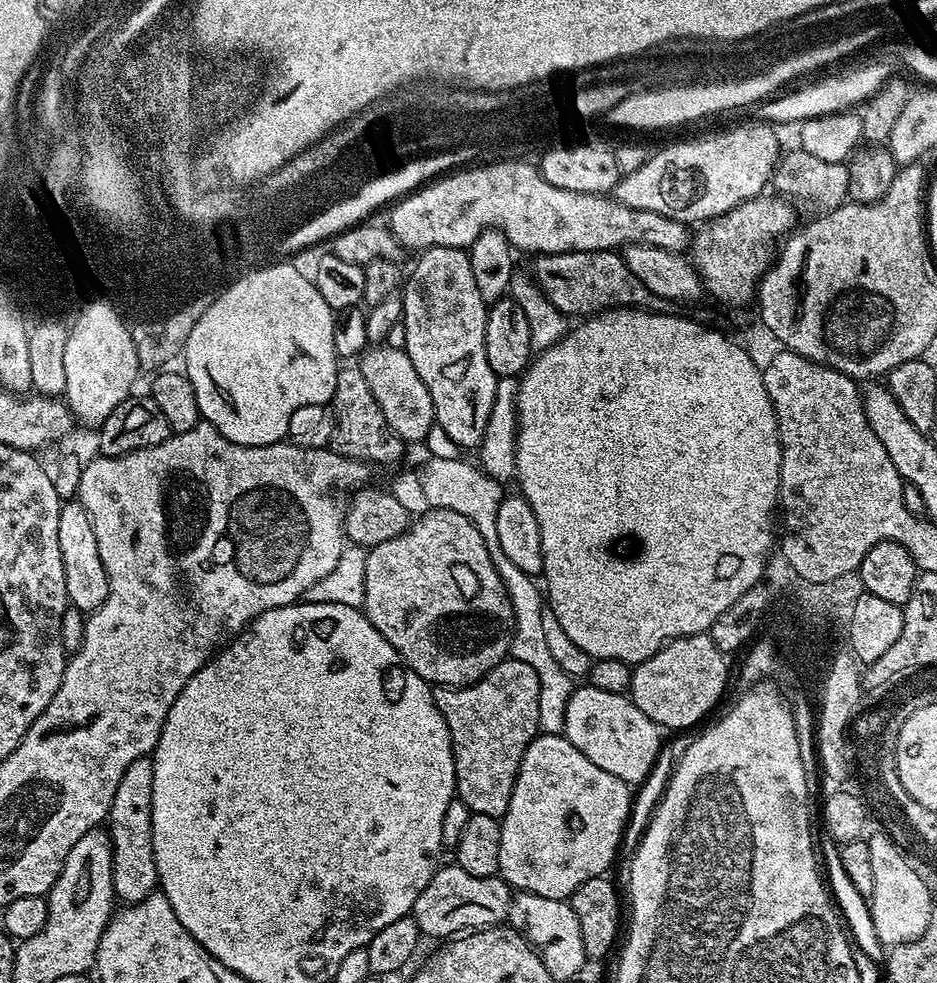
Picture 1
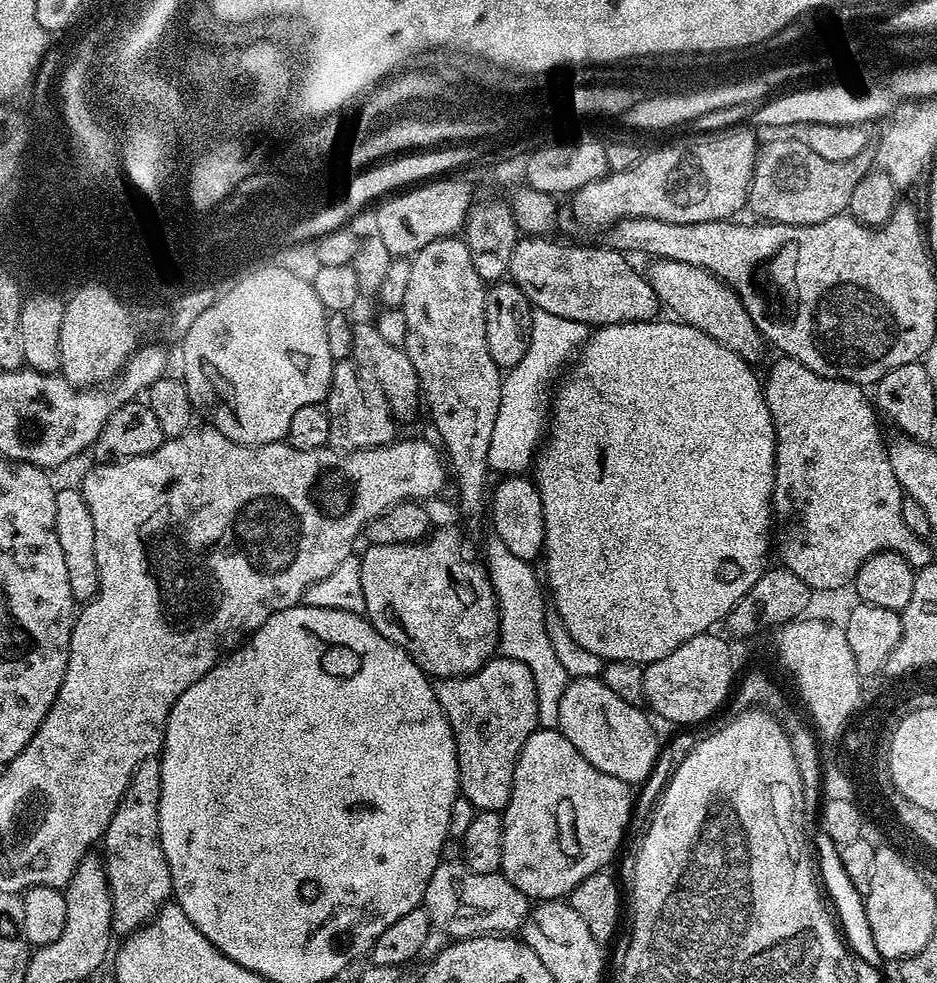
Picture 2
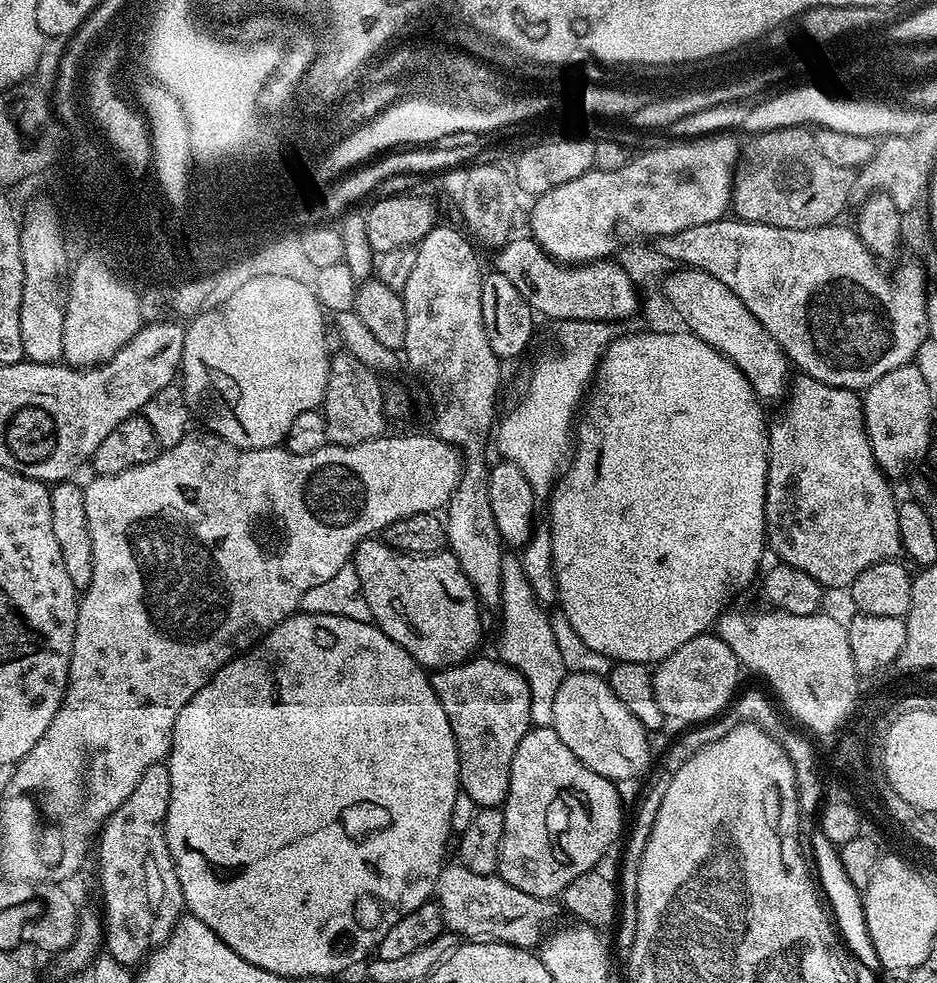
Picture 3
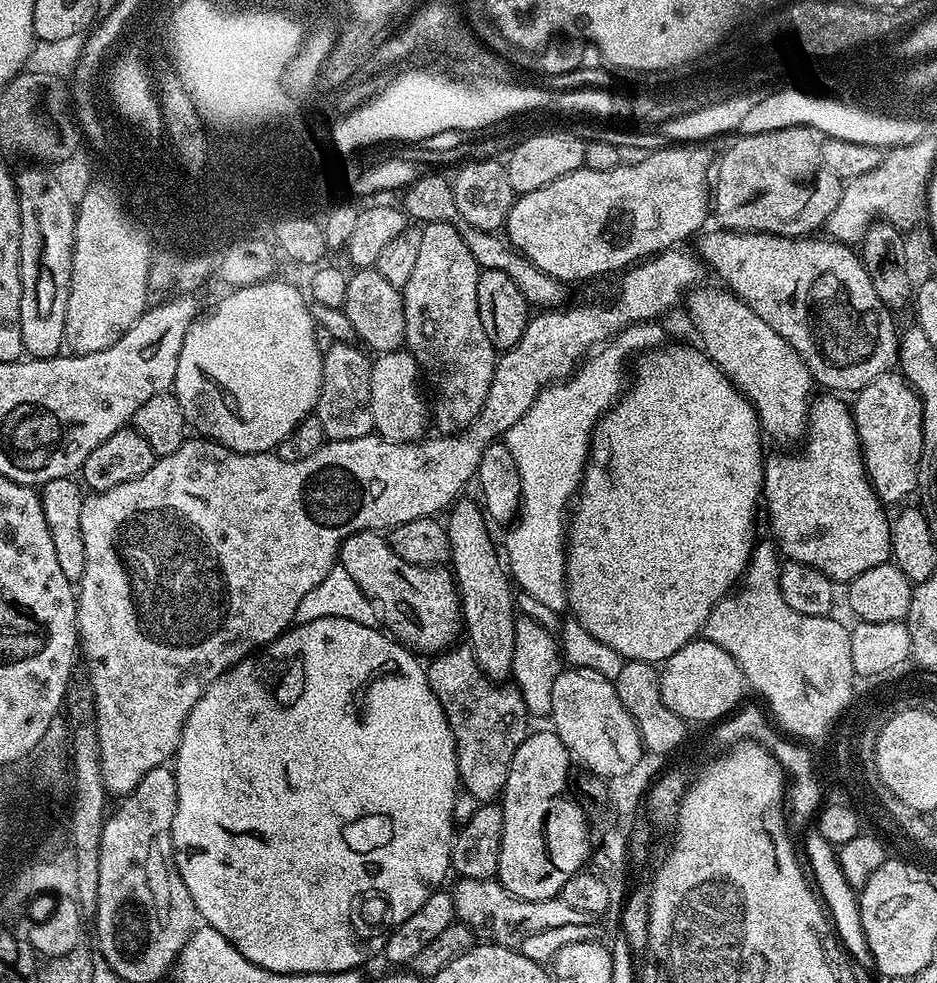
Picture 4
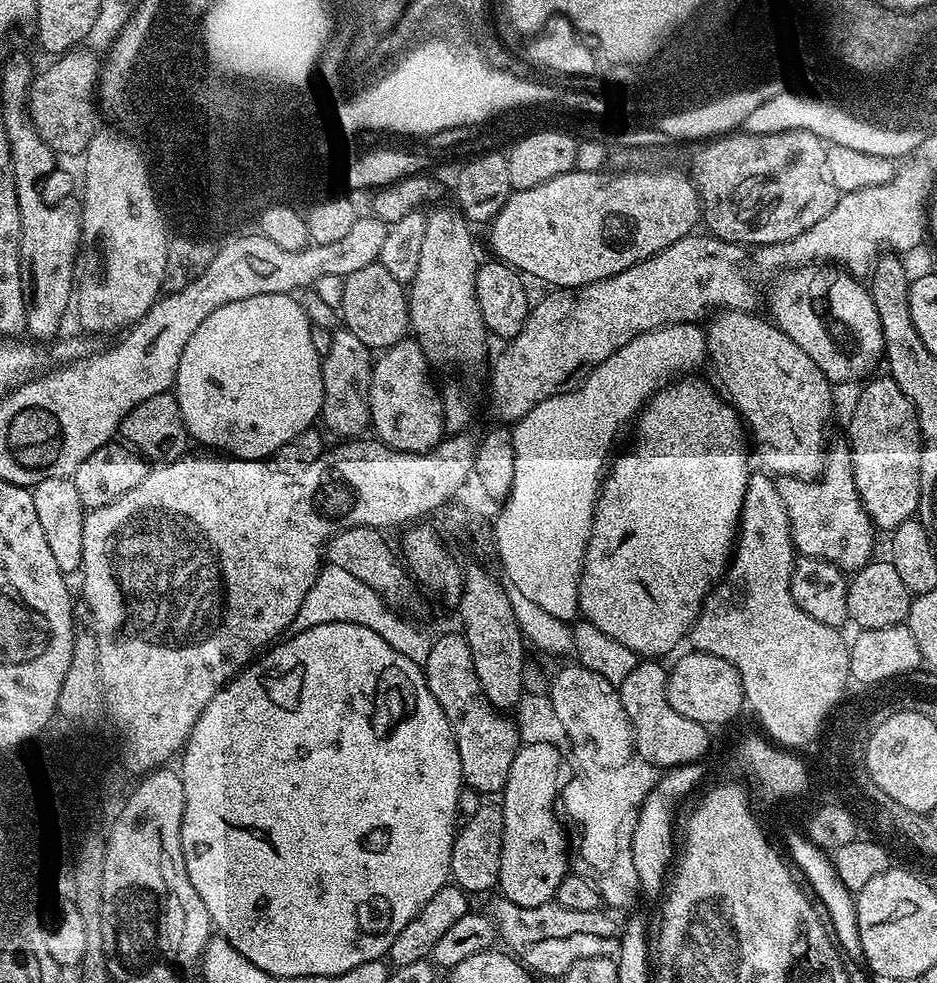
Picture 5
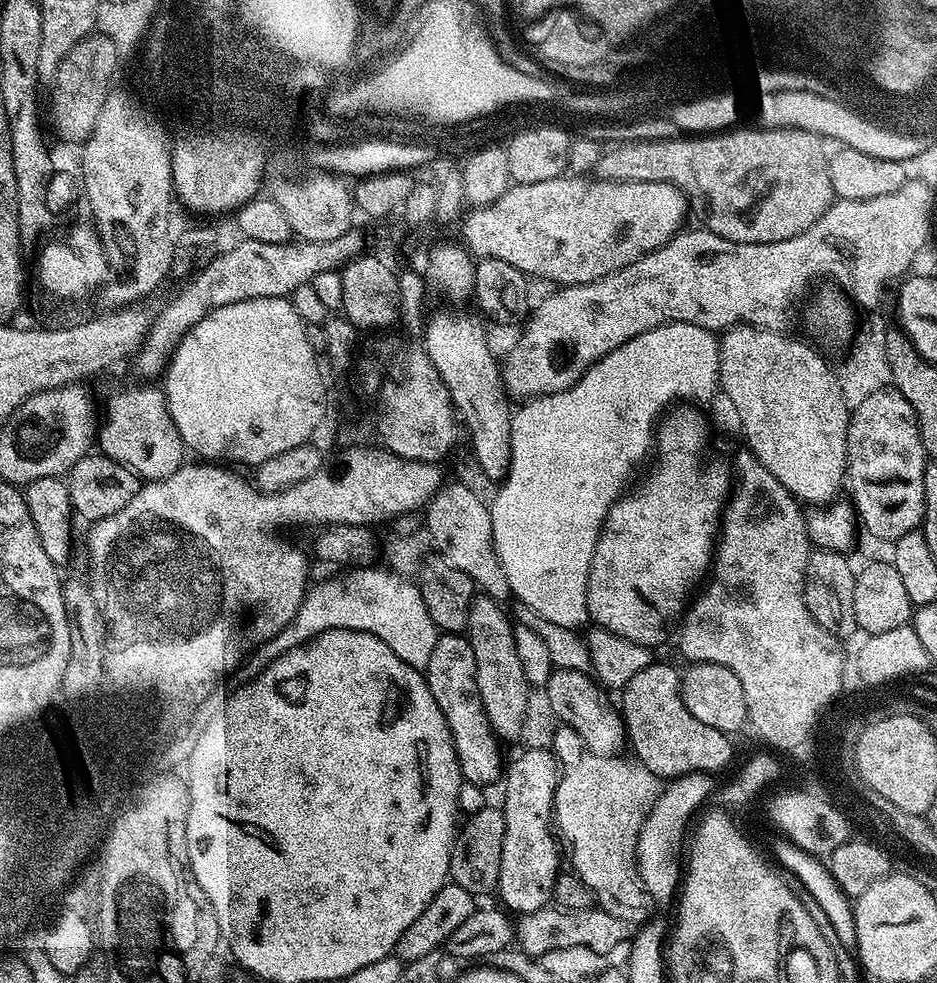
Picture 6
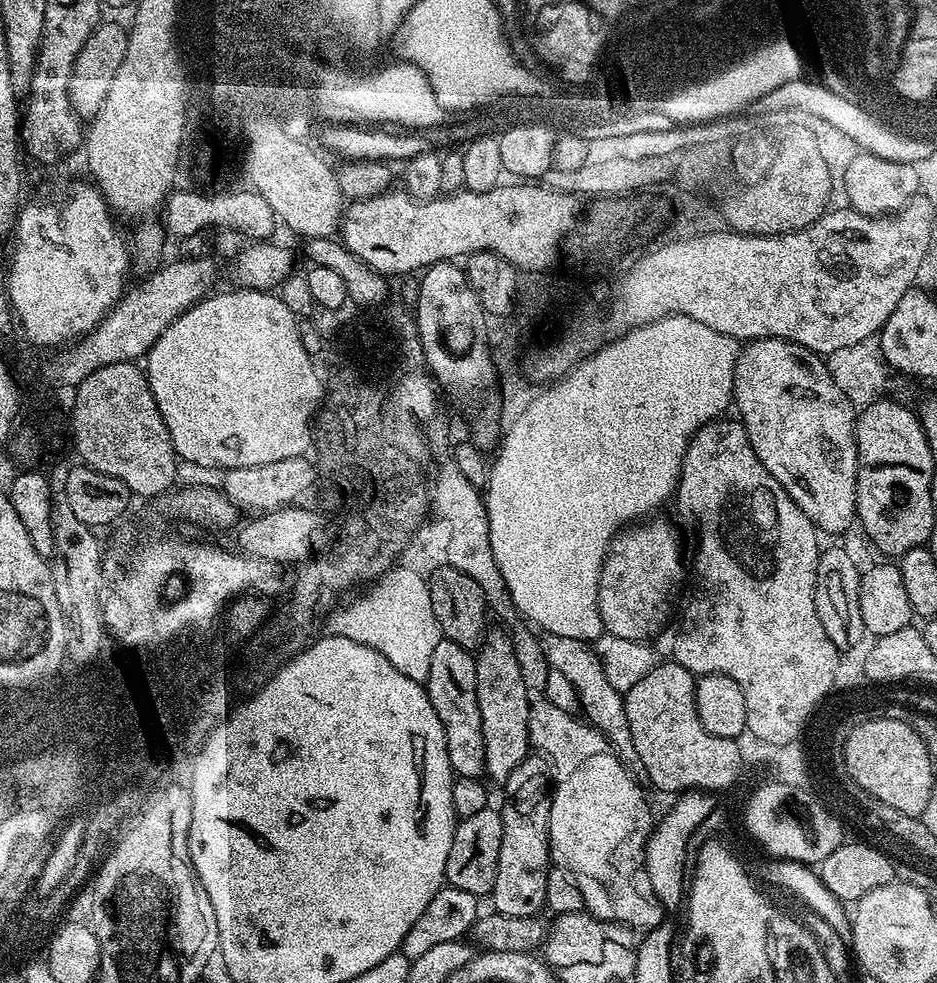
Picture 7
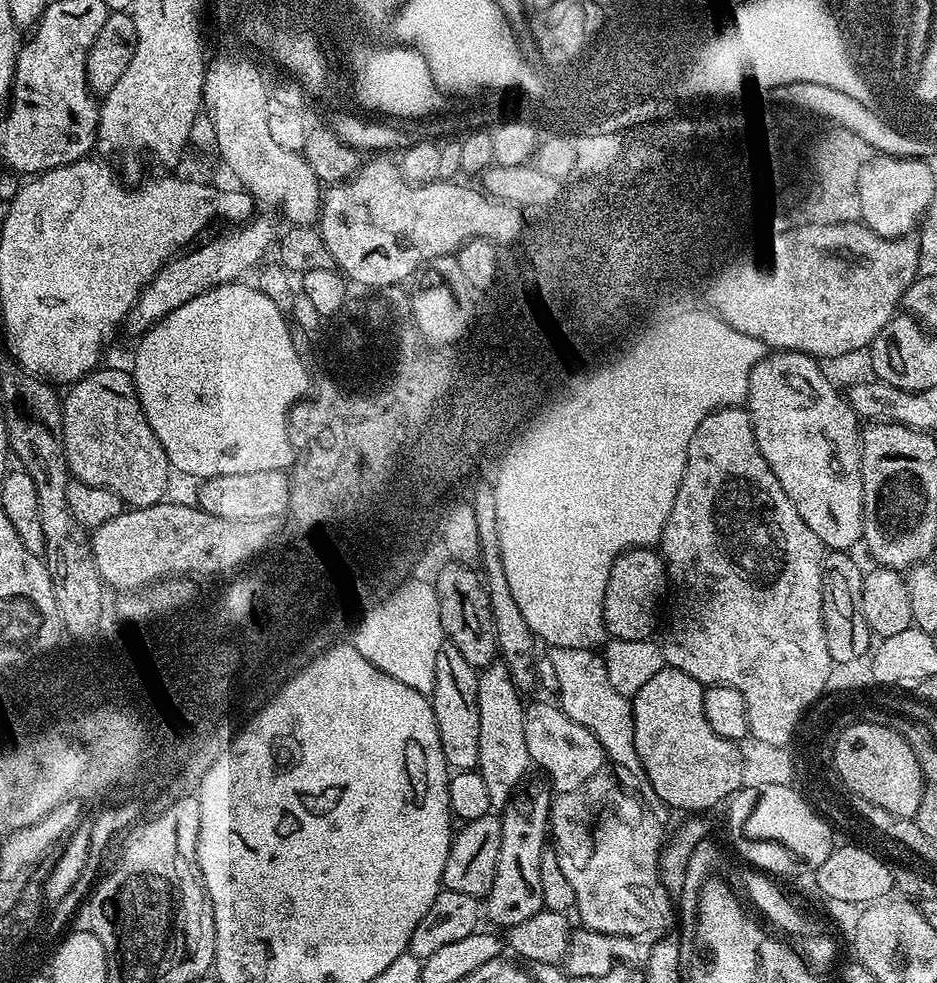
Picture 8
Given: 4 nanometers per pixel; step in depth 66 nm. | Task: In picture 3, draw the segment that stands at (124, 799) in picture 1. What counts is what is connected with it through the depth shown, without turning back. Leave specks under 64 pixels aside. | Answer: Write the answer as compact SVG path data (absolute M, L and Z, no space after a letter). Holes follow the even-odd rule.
M167 763L150 766L150 770L146 770L146 774L142 774L142 778L138 778L138 786L134 786L134 794L130 794L130 798L126 798L126 802L122 802L122 806L118 806L118 810L114 810L114 814L110 814L110 818L104 823L103 828L98 833L98 848L100 844L100 888L104 891L104 912L102 911L103 943L106 945L106 952L112 955L118 963L125 966L139 966L143 964L151 952L155 952L157 948L167 942L174 930L174 926L186 912L182 886L176 873L176 863L172 860L172 855L166 842L164 823L166 822L166 810L169 802L170 774L168 773Z

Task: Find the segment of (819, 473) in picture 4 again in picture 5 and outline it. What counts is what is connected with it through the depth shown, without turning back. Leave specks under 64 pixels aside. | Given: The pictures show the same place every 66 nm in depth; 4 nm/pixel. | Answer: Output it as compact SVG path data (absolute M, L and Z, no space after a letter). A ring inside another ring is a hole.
M840 442L827 449L824 457L824 468L821 469L819 477L812 480L799 480L793 476L781 476L776 480L776 489L778 490L778 498L782 498L782 506L786 510L786 518L788 519L788 529L792 535L792 546L796 549L800 556L809 556L810 558L822 558L826 562L830 562L834 566L838 566L840 571L845 574L851 574L860 568L865 568L873 559L872 553L872 532L874 533L874 525L870 517L866 514L866 510L862 506L862 498L858 494L858 490L854 486L854 474L852 473L852 451L848 449L847 443Z

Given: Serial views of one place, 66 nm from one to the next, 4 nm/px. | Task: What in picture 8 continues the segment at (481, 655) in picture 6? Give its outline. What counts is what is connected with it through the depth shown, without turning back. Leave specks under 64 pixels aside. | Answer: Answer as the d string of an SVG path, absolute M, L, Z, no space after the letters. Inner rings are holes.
M494 662L478 675L478 762L476 768L486 781L493 809L503 809L529 775L523 716L525 701L511 680L510 670L503 662Z

